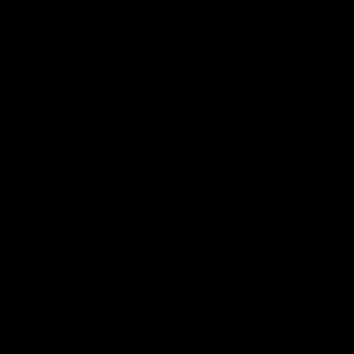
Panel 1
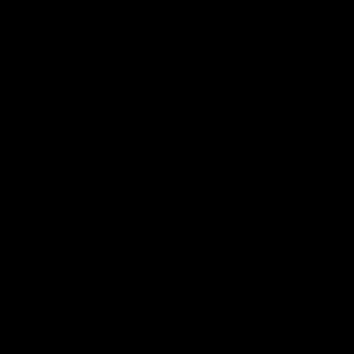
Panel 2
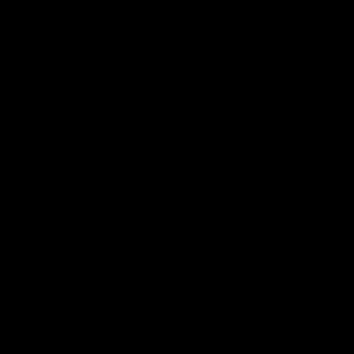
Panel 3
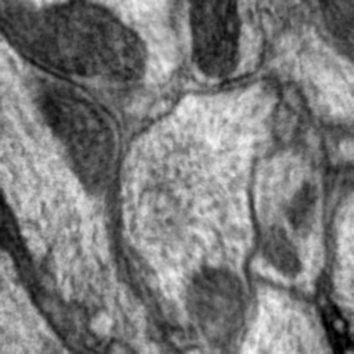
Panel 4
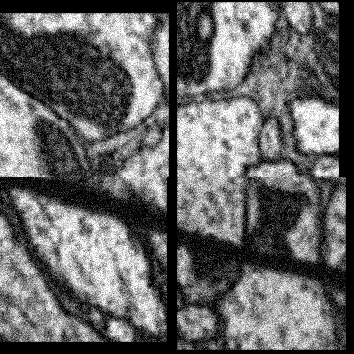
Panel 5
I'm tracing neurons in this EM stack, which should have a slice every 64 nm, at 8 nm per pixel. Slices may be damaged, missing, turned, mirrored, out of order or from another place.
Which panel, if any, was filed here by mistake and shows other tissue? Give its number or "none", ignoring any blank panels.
none

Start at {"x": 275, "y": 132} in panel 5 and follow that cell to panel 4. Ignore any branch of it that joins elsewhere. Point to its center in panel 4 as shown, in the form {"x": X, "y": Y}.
{"x": 286, "y": 121}

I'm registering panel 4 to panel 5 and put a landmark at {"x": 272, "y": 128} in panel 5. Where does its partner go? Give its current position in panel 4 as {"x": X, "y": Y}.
{"x": 292, "y": 97}

